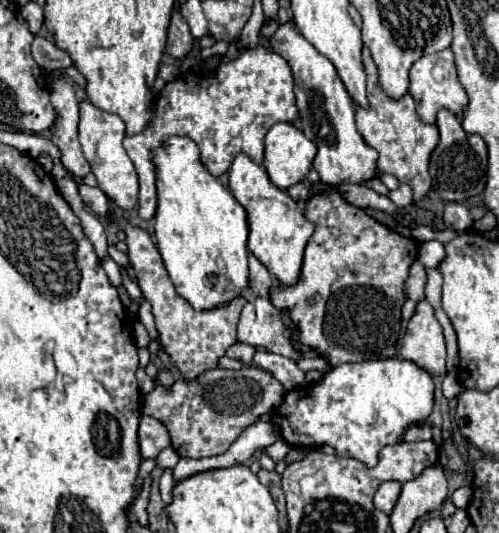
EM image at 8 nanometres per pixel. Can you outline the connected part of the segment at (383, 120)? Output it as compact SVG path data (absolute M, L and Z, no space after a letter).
M366 46L362 48L362 62L368 76L368 108L354 104L358 132L362 134L368 146L378 150L378 170L396 176L404 184L410 184L413 190L413 203L416 204L424 194L428 194L432 186L432 178L428 174L428 158L438 144L438 128L434 124L424 124L420 120L420 116L416 114L416 102L410 94L404 94L398 100L386 96L386 92L378 84L378 70Z

